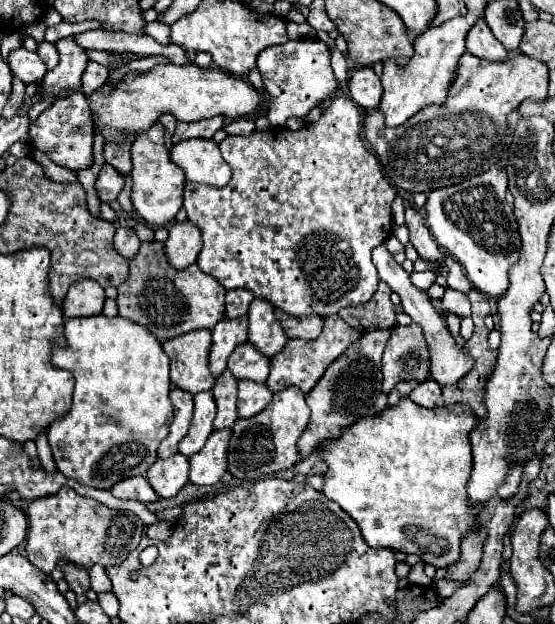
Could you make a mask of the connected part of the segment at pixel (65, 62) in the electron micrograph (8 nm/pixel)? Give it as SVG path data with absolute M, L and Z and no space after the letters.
M74 37L60 39L56 43L60 63L52 71L48 71L40 85L40 101L44 99L56 99L62 91L78 91L80 89L80 77L86 67L86 51L74 43Z

